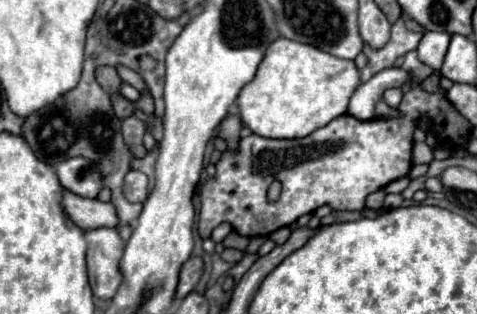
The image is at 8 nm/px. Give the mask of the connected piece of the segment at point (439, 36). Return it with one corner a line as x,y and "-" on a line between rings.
426,31
420,39
420,45
416,49
418,53
418,59
432,67
432,69
440,69
440,65
444,63
444,55
446,55
446,49
448,49
448,43
450,43
450,35
444,33
444,31

